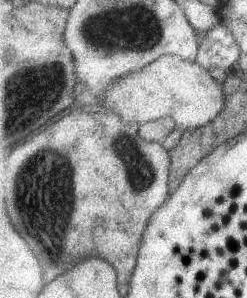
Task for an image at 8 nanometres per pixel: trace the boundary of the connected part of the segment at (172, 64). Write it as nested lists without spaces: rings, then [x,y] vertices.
[[[170,54],[159,57],[145,69],[135,71],[135,73],[123,77],[121,81],[115,81],[115,85],[111,85],[111,89],[107,89],[107,93],[103,93],[103,97],[100,99],[102,100],[102,103],[99,104],[99,106],[102,105],[100,108],[121,115],[123,121],[127,121],[127,123],[141,125],[166,116],[171,117],[178,126],[184,129],[199,128],[211,123],[227,107],[227,101],[229,101],[224,83],[219,84],[217,80],[213,79],[203,65],[199,65],[197,61],[188,61],[179,55]]]

